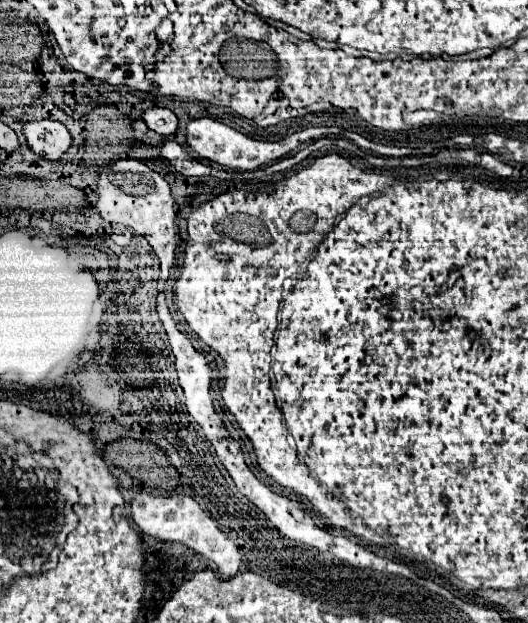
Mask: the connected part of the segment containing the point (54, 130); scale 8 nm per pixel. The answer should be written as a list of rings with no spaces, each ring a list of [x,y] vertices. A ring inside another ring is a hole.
[[[53,119],[31,121],[25,125],[23,133],[27,137],[27,145],[37,155],[41,155],[43,159],[51,159],[51,161],[61,159],[73,143],[67,127],[61,121],[53,121]]]

